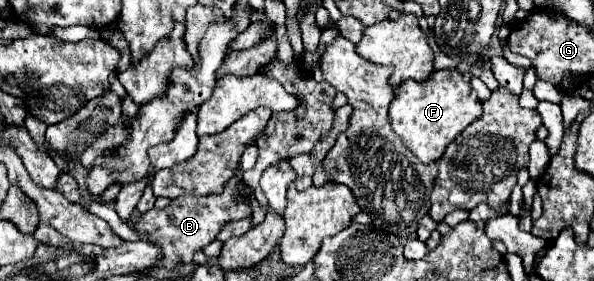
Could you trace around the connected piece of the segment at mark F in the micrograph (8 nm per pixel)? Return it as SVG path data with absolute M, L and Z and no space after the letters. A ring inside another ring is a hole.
M458 70L432 72L426 82L406 80L396 88L396 96L390 104L392 130L402 138L404 146L424 164L434 162L446 150L446 146L478 116L482 114L482 102L468 82L462 80Z

